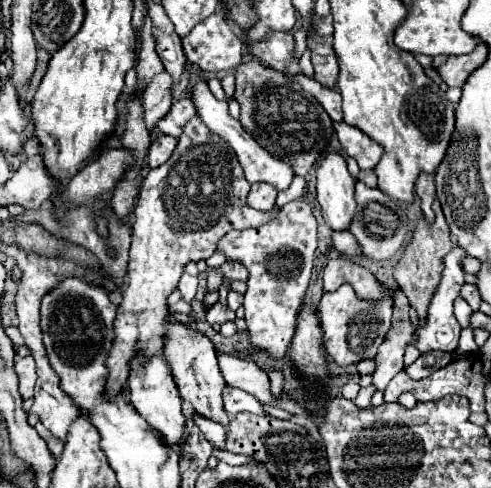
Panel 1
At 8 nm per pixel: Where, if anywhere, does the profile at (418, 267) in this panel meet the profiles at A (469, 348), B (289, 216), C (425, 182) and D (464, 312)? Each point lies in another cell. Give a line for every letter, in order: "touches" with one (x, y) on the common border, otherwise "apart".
A: apart
B: apart
C: touches (434, 214)
D: apart

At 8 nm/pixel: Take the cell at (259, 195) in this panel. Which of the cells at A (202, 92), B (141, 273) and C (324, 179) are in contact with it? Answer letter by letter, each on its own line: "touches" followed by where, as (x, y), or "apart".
A: touches (266, 182)
B: touches (252, 206)
C: apart

